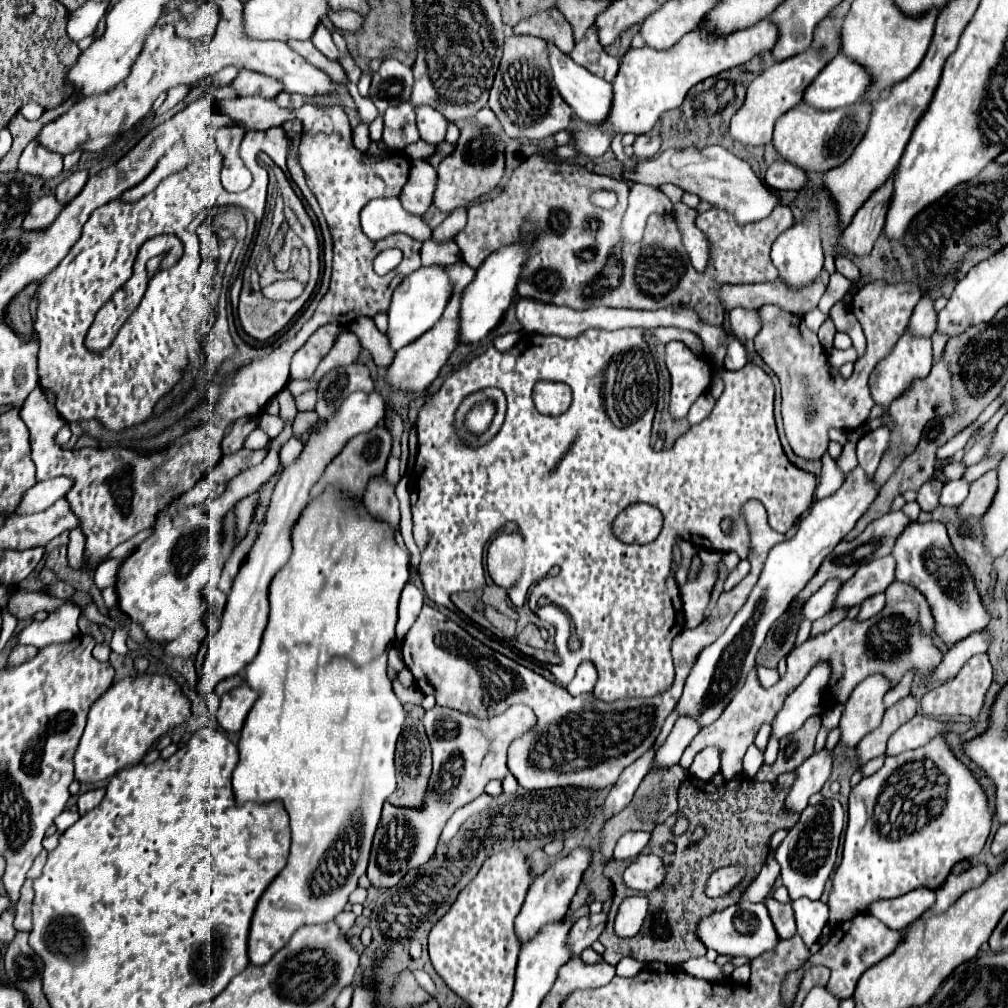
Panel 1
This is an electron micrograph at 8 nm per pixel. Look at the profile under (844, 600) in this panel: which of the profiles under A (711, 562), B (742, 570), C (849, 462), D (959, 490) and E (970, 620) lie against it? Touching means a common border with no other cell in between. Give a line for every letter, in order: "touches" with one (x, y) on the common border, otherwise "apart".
A: apart
B: apart
C: apart
D: apart
E: touches (895, 565)

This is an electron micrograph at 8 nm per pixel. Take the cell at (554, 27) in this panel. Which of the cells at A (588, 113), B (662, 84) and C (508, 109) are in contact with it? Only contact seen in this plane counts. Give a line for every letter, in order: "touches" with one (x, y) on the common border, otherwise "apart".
A: touches (558, 48)
B: apart
C: touches (533, 36)

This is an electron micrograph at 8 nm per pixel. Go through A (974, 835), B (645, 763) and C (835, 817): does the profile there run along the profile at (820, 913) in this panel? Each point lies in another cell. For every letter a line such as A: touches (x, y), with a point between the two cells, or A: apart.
A: touches (828, 912)
B: apart
C: touches (806, 897)

